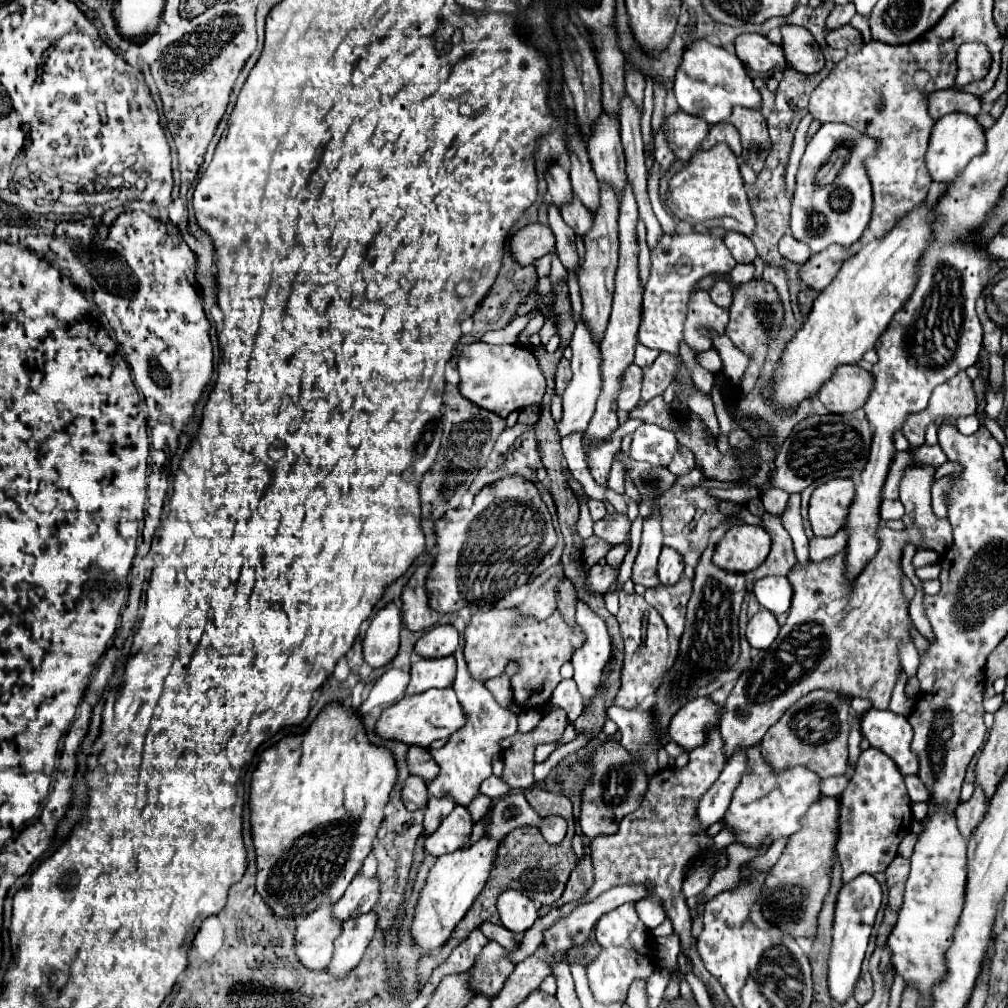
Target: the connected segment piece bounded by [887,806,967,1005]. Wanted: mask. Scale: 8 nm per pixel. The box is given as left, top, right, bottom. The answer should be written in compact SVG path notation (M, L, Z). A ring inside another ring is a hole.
M937 806L929 808L928 815L929 823L919 835L911 855L911 873L905 883L903 907L887 941L893 951L895 971L899 971L907 983L913 983L921 991L919 1005L931 1003L931 985L945 975L945 951L951 945L951 933L961 913L967 877L967 847L957 829L955 812Z

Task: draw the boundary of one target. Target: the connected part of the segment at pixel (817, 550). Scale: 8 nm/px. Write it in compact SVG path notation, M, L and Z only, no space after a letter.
M839 531L837 535L833 535L833 537L829 537L829 539L821 539L821 537L813 537L811 541L809 541L809 557L811 557L811 561L813 563L819 563L819 561L823 561L823 559L827 559L827 557L831 557L831 555L837 555L841 549L843 549L843 545L845 545L845 533L843 531Z

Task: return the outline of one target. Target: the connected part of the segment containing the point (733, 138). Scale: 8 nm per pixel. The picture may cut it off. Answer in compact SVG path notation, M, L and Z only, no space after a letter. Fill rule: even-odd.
M731 123L713 125L711 131L709 131L709 141L711 141L711 143L727 143L735 155L741 155L739 131L737 131Z

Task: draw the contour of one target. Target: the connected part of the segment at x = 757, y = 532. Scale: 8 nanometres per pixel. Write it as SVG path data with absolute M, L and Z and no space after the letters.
M733 525L715 545L713 563L735 573L755 571L771 551L771 537L759 525Z

